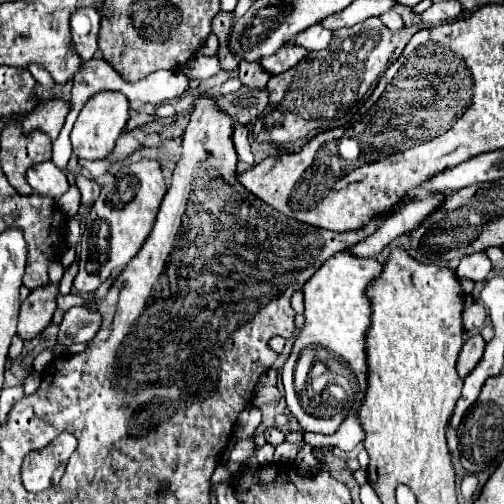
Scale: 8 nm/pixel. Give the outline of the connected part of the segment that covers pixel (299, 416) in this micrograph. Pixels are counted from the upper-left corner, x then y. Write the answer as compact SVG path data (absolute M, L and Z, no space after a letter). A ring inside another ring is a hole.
M349 251L335 253L329 257L319 271L313 273L313 277L303 285L303 305L305 305L305 323L299 331L299 335L293 341L293 349L285 365L281 367L281 381L285 387L285 399L291 415L299 421L303 431L313 433L335 433L341 421L349 415L355 415L367 387L367 363L365 363L365 331L369 327L369 299L365 297L365 287L381 273L381 263L371 257L351 257ZM317 349L319 361L325 365L325 377L327 385L321 393L311 393L315 397L309 397L309 393L303 393L305 399L311 401L299 401L301 393L297 393L295 385L295 367L303 351Z

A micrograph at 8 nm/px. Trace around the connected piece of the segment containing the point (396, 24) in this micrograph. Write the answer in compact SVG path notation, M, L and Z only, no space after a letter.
M389 10L379 16L386 27L393 32L398 31L404 27L404 21L398 13L394 10Z

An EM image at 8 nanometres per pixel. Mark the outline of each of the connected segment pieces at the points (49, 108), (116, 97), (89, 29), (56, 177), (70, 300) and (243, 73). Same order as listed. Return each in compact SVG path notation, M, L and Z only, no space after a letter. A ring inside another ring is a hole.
M53 97L49 101L39 101L39 105L33 111L19 115L17 123L21 125L23 135L29 135L33 129L39 129L39 131L45 131L47 135L51 135L53 139L57 139L69 109L71 109L69 101Z
M99 91L85 103L85 107L81 109L81 113L73 125L73 131L71 131L73 153L79 159L87 159L87 161L105 159L107 153L111 153L111 149L115 149L115 141L123 133L127 119L129 119L127 97L117 91Z
M93 7L77 9L71 15L71 39L77 55L83 61L89 61L97 51L97 31L99 31L99 13Z
M53 161L33 165L27 171L27 183L33 187L35 193L51 199L59 199L69 189L69 181L65 173Z
M76 293L74 295L58 295L56 299L56 310L54 312L52 322L59 325L63 319L64 314L74 306L83 305L84 301L81 296Z
M239 61L239 79L243 85L253 89L263 89L271 75L259 65L259 61Z

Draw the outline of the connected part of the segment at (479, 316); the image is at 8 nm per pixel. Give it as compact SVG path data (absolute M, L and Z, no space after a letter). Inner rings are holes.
M473 303L463 311L463 325L467 331L479 331L485 325L485 307L481 303Z

